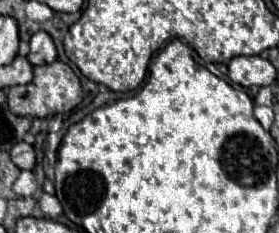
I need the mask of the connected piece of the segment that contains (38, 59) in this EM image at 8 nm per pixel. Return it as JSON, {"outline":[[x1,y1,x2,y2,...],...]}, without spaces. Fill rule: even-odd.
{"outline":[[38,31,32,35,28,61,32,65,46,65,56,61,56,47,52,43,52,37,46,31]]}

